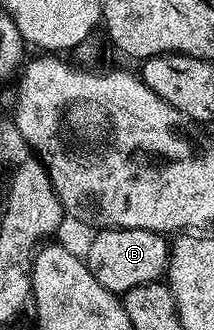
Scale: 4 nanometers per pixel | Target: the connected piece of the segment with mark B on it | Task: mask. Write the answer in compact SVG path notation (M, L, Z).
M100 229L85 252L87 269L110 293L122 295L141 283L160 280L166 274L169 241L164 234L144 229Z

